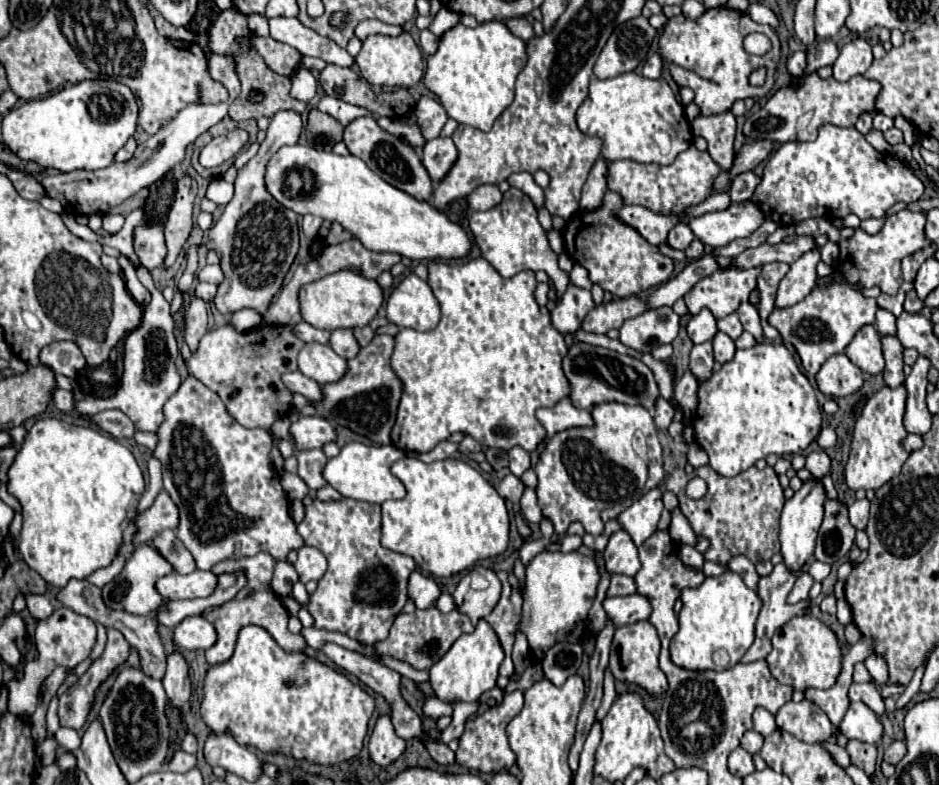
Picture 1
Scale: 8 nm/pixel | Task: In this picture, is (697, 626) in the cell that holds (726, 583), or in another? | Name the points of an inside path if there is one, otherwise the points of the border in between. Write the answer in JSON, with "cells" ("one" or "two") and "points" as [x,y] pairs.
{"cells":"one","points":[[713,604]]}

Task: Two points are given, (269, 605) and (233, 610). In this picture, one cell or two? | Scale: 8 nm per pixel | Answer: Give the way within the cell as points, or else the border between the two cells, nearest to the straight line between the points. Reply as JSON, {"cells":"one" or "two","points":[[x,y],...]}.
{"cells":"one","points":[[250,603]]}

